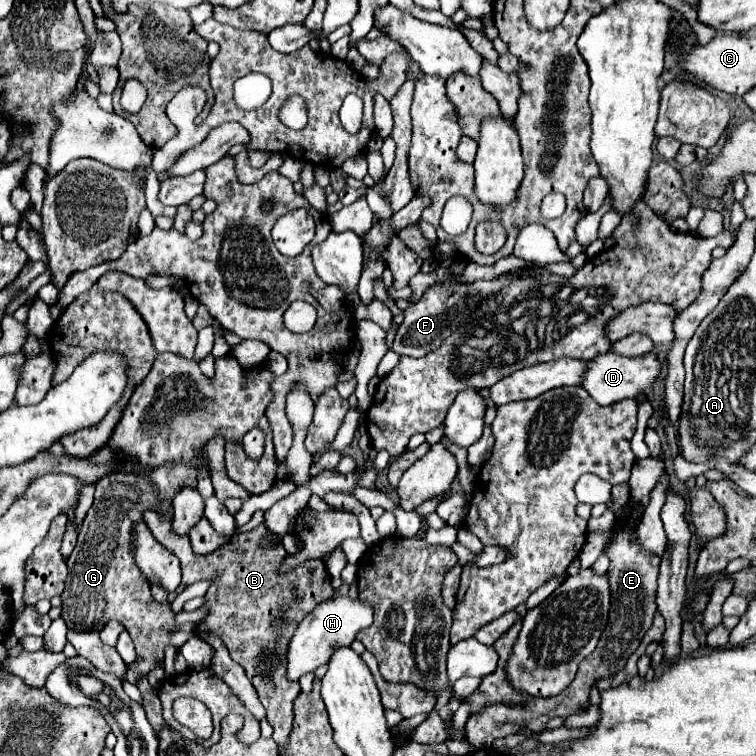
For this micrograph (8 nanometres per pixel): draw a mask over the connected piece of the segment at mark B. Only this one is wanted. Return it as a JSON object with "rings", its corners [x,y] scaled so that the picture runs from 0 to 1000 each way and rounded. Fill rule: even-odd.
{"rings":[[[204,676],[190,679],[190,692],[198,697],[201,708],[222,729],[233,731],[233,737],[238,739],[238,745],[241,745],[241,771],[243,774],[254,774],[265,766],[283,766],[275,784],[272,784],[272,803],[278,806],[278,813],[270,819],[270,824],[275,824],[275,829],[280,829],[280,835],[286,835],[286,840],[291,840],[291,845],[302,856],[307,872],[315,880],[323,882],[325,896],[339,909],[344,930],[352,938],[352,951],[362,962],[362,972],[360,972],[362,980],[368,985],[376,985],[381,980],[384,967],[386,967],[386,927],[397,917],[397,906],[378,898],[381,851],[384,851],[392,829],[399,824],[399,819],[405,813],[410,813],[423,795],[442,787],[442,779],[437,774],[437,761],[429,758],[429,745],[426,742],[405,742],[402,747],[384,753],[381,758],[373,758],[370,745],[378,737],[378,729],[376,729],[373,721],[354,724],[354,726],[344,724],[344,710],[354,705],[349,694],[344,694],[344,697],[328,702],[328,705],[317,705],[312,713],[307,713],[304,721],[296,721],[296,726],[288,726],[288,729],[275,731],[275,734],[259,734],[251,724],[251,716],[246,710],[241,713],[235,708],[228,708],[225,692],[220,687],[212,687],[212,681],[206,681]]]}

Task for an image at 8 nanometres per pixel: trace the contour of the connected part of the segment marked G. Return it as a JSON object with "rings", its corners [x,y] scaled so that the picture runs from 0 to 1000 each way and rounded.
{"rings":[[[217,612],[201,628],[204,639],[185,634],[183,628],[143,628],[127,642],[124,665],[108,689],[103,702],[103,718],[90,739],[90,766],[82,784],[82,816],[90,832],[101,835],[130,835],[127,824],[143,824],[146,819],[167,827],[180,864],[188,869],[180,874],[167,893],[167,901],[183,906],[183,901],[206,882],[206,872],[217,869],[217,856],[238,856],[246,845],[257,840],[257,827],[243,824],[233,829],[225,798],[204,795],[198,784],[198,771],[190,766],[188,755],[180,750],[172,726],[172,702],[177,692],[188,689],[193,673],[206,673],[206,655],[233,657],[233,649],[249,639],[259,644],[259,623],[251,612]]]}

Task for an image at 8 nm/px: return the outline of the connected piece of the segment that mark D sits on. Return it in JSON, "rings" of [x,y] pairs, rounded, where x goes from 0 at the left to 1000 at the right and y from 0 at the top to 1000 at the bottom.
{"rings":[[[810,462],[804,467],[788,470],[775,480],[775,493],[770,496],[770,512],[780,520],[780,525],[791,536],[810,536],[828,525],[841,525],[844,520],[852,520],[865,509],[865,504],[873,499],[873,478],[865,467],[854,467],[849,472],[825,472],[812,467]]]}

